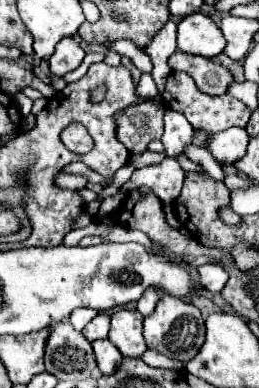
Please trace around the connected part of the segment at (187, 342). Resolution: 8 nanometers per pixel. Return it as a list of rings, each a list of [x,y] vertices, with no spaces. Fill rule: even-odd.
[[[163,296],[157,302],[155,312],[143,320],[143,336],[147,348],[181,362],[189,362],[191,358],[195,358],[195,352],[199,352],[199,346],[203,346],[203,330],[205,330],[205,320],[199,308],[171,296]]]

